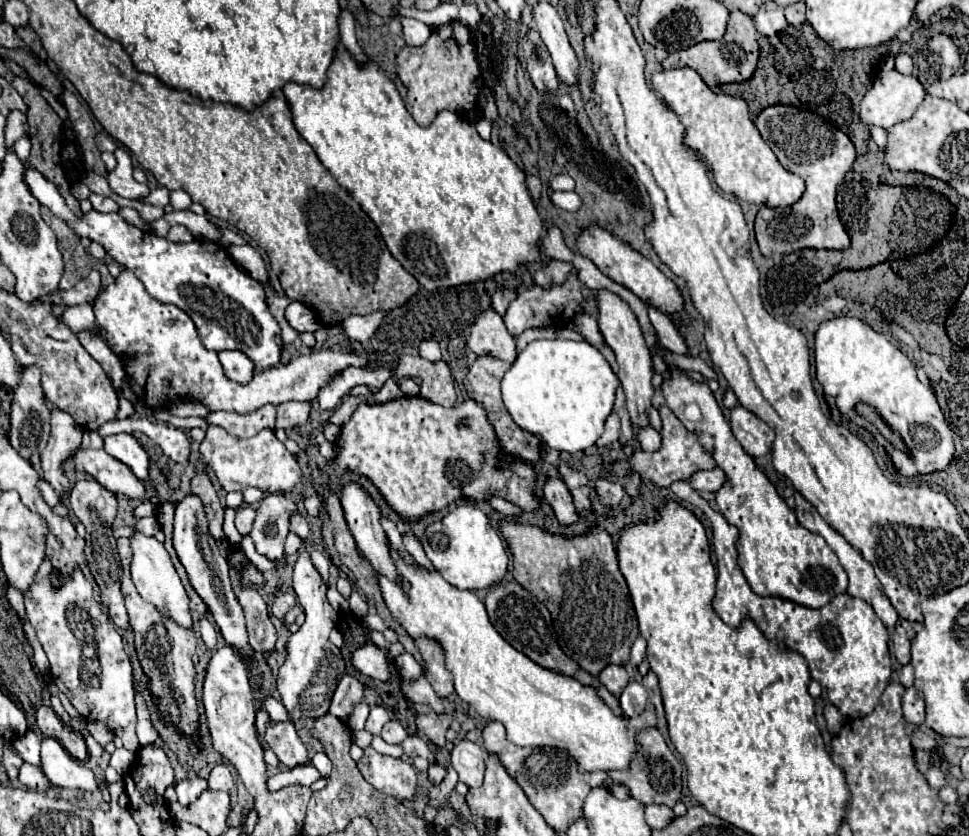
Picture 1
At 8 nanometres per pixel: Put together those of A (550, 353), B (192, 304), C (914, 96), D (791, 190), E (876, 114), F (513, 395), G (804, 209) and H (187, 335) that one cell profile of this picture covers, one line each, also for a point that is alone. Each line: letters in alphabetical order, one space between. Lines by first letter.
A F
B
C E
D
G
H

